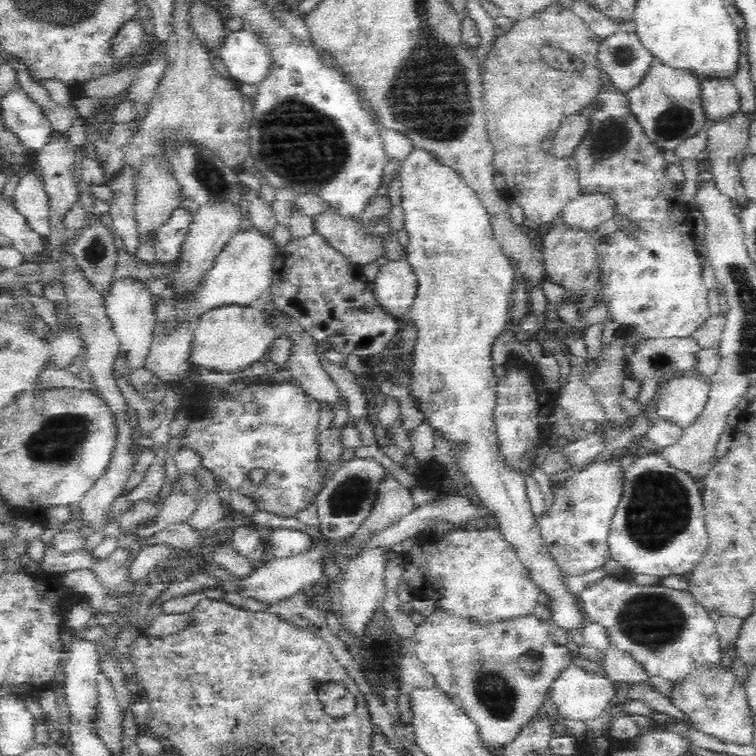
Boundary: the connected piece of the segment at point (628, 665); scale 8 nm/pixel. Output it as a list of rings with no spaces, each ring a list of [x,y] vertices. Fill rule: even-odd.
[[[611,647],[603,651],[599,661],[604,665],[604,671],[608,678],[614,682],[639,684],[650,678],[650,673],[640,661],[634,659],[634,655],[628,651]]]

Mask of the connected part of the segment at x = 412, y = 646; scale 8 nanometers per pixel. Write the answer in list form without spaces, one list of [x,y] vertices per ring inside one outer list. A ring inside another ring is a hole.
[[[437,609],[430,614],[430,616],[416,618],[416,630],[414,630],[414,636],[409,638],[409,651],[424,665],[424,668],[436,679],[438,688],[440,691],[446,693],[454,704],[462,709],[476,724],[480,731],[480,738],[487,744],[488,747],[494,748],[498,746],[506,746],[510,742],[514,742],[522,727],[536,718],[538,710],[542,706],[542,702],[548,697],[548,692],[552,686],[552,683],[560,676],[562,670],[566,666],[573,664],[574,657],[568,649],[569,638],[565,630],[554,626],[548,620],[540,620],[535,615],[520,615],[511,619],[496,619],[490,622],[476,621],[470,617],[464,617],[464,615],[452,613],[446,609]]]

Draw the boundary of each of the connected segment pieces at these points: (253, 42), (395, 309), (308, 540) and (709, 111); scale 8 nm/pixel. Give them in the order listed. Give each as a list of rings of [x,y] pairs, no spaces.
[[[243,28],[235,32],[230,31],[223,38],[218,53],[231,74],[230,78],[242,85],[259,85],[264,78],[267,78],[268,74],[271,74],[275,66],[275,58],[272,57],[272,52],[264,34],[252,28]]]
[[[403,258],[384,264],[373,281],[374,299],[392,317],[404,318],[410,311],[416,296],[416,275]]]
[[[292,528],[274,529],[268,540],[274,558],[308,555],[315,548],[314,538]]]
[[[708,78],[701,81],[701,105],[709,122],[722,122],[740,110],[740,93],[732,80]]]

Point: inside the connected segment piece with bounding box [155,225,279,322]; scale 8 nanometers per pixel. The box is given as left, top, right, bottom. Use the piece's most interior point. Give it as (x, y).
(243, 272)

